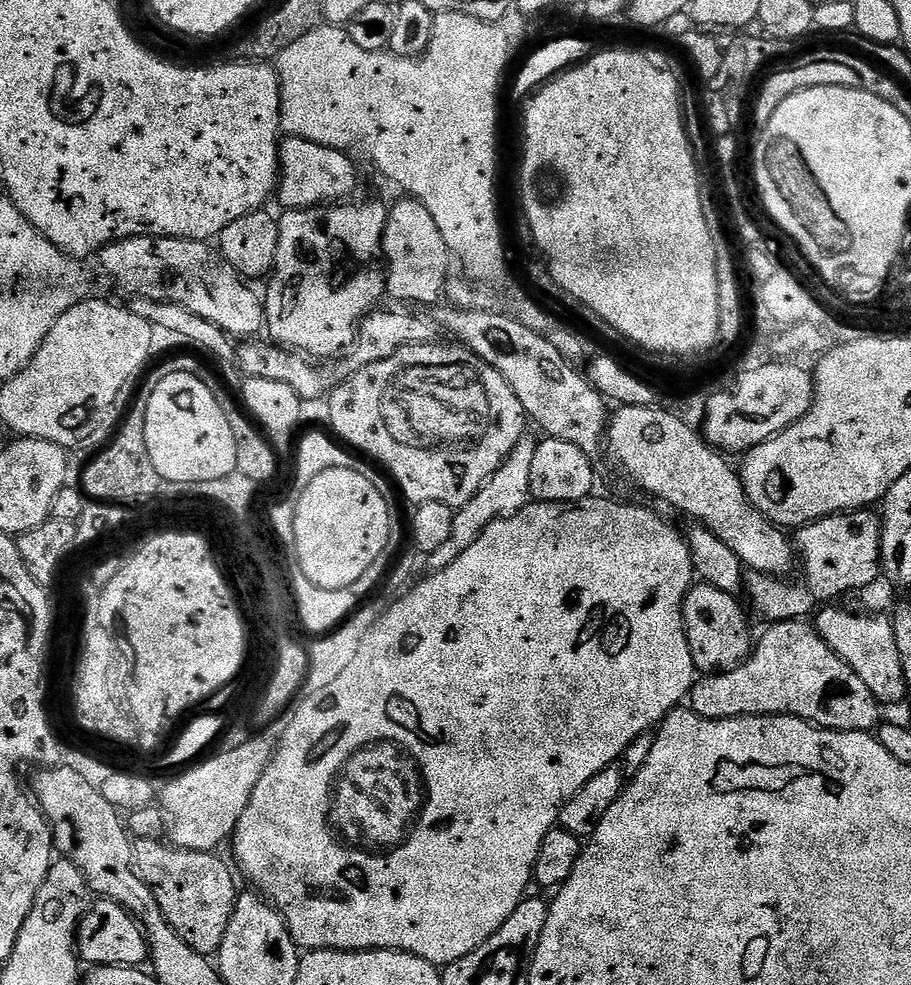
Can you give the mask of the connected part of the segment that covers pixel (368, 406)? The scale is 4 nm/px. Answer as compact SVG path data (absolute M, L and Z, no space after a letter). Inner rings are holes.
M444 342L411 344L394 354L390 354L382 362L363 365L359 370L353 371L347 380L341 380L339 384L333 387L326 403L328 403L328 420L332 423L333 428L331 431L345 445L351 446L357 453L371 458L377 465L383 466L387 475L394 481L395 487L399 491L401 488L405 498L412 500L413 505L442 502L447 508L455 510L466 502L470 502L470 498L474 498L474 494L478 494L481 486L495 474L498 466L502 466L504 459L512 453L514 446L518 446L518 442L525 439L524 424L526 425L526 417L522 402L518 402L518 394L514 394L514 390L510 390L506 378L502 378L502 374L498 374L498 370L494 370L494 366L490 366L485 360L475 356L470 348L452 347L456 348L447 348Z

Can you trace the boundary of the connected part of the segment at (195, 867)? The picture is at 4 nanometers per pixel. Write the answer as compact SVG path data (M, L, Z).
M163 839L136 840L132 850L136 873L155 891L158 906L170 926L195 952L207 957L219 953L222 938L226 938L226 926L230 926L230 918L236 913L238 895L227 862L218 857L216 852L177 848Z

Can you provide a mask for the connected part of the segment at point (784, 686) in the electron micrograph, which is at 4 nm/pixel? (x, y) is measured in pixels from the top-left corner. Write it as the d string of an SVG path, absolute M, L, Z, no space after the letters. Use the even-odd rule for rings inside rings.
M782 620L769 623L765 628L768 629L761 636L759 633L752 652L738 667L731 668L729 672L708 674L697 679L696 683L692 685L690 693L690 707L693 712L711 720L725 720L735 716L793 716L808 720L811 724L818 725L819 728L832 728L835 732L872 732L881 723L881 705L874 698L874 694L870 694L870 690L866 690L866 682L862 682L862 678L858 678L858 674L854 674L854 670L850 670L850 666L846 662L842 662L842 658L838 658L838 654L834 654L832 647L817 634L811 623L804 620Z

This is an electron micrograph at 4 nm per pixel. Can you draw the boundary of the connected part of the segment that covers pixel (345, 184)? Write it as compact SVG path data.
M285 135L280 141L280 179L278 181L278 200L280 200L285 205L285 209L291 210L293 208L315 208L317 206L323 205L325 202L344 202L349 199L348 196L356 188L356 168L352 165L353 157L347 152L339 152L333 148L327 148L326 146L318 146L314 142L306 142L302 138L297 136Z

